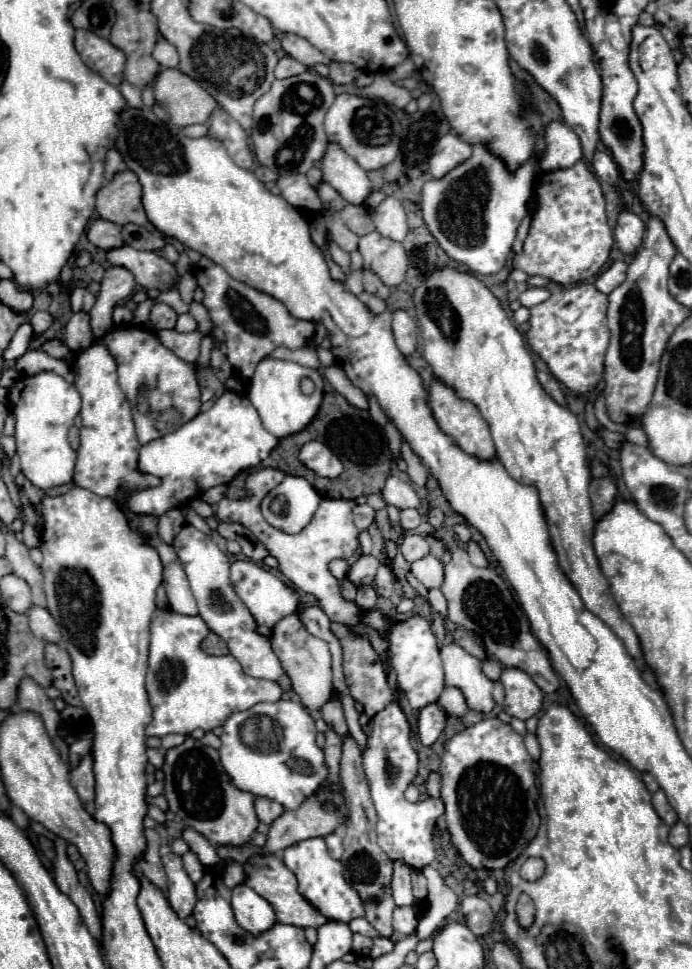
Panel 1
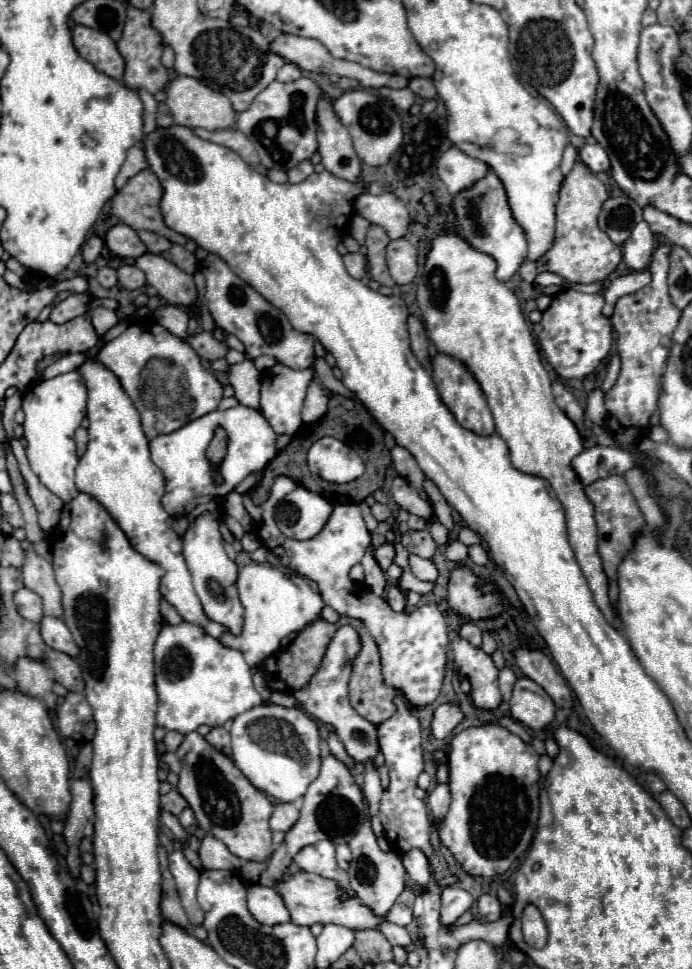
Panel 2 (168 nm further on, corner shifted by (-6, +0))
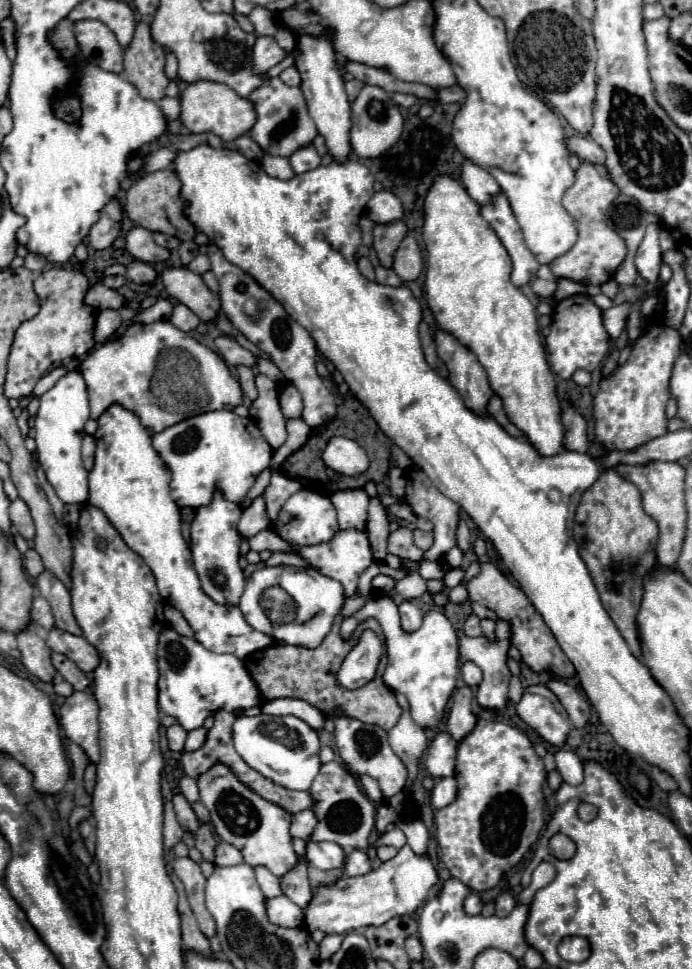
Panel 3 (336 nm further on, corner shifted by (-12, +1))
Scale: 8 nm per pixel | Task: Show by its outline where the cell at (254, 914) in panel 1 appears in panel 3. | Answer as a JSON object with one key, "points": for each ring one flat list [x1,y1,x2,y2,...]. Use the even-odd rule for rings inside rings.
{"points":[[284,894,266,900,266,914,268,914,270,922,276,926,298,928,304,924,304,910,300,906,296,906]]}

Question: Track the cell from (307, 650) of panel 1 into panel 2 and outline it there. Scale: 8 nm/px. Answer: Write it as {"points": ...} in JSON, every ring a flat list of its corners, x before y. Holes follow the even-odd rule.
{"points":[[350,625,340,627,338,633,334,635,332,643,326,649,324,661,320,671,312,677,312,681,306,685,306,689,296,691,294,697,300,703,300,707,310,713,312,719,318,719,326,725,334,727,336,737,342,741,346,753,358,761,358,763,366,763,366,761,374,761,378,755,378,735,376,735,376,725,372,725,370,721,366,721,364,717,360,717,352,705,348,703,348,681,350,681,350,673,352,673,352,661,358,657,360,651,360,639,358,639,358,631]]}

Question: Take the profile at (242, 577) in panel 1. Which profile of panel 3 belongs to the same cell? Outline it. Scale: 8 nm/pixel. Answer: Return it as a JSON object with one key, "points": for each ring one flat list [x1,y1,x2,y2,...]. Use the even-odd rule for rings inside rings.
{"points":[[266,566,266,568,260,568,260,570,256,570,250,578,248,578,248,582,246,582,246,590,244,590,244,594,242,594,242,598,240,598,240,610,242,610,242,614,244,614,244,618,246,618,246,622,254,628,254,630,258,630,258,632,264,632,264,634,268,634,268,636,272,636,274,638,274,634,272,634,272,622,268,620,268,616,260,610,260,604,258,604,258,598,260,598,260,594,262,594,262,590,266,590,266,588,272,588,272,586,280,586,280,588,284,588,292,598,294,598,294,602,296,602,296,620,298,622,305,622,309,620,316,614,316,612,320,612,322,608,326,608,326,606,334,606,334,614,338,614,340,612,340,608,342,608,342,604,344,604,344,590,342,590,342,586,340,586,340,582,336,582,336,580,332,580,332,578,328,578,328,576,322,576,320,572,316,572,316,570,310,570,310,568,302,568,302,570,294,570,292,566]]}

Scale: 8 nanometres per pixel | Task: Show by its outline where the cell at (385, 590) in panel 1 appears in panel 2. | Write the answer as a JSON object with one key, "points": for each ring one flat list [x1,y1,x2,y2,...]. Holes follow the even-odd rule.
{"points":[[390,587,386,599,394,611,406,611,406,593,400,587]]}

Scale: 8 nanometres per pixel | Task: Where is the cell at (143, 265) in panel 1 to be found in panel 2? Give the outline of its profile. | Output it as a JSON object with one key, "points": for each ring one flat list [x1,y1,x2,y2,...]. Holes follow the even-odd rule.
{"points":[[146,253,136,259,136,267,140,267,146,273,148,285,152,285,158,291,158,295,168,303,178,307,194,305,198,291,192,275,184,273,168,259,154,253]]}

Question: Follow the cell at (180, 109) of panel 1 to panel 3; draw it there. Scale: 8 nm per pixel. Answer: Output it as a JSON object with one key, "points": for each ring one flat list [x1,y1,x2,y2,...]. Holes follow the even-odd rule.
{"points":[[200,80,200,82,188,84,180,94,180,104,182,104,180,120,190,132,214,132,224,142,246,134,252,128,252,122,256,122,256,112,252,102,246,98,240,98,234,90,218,82]]}

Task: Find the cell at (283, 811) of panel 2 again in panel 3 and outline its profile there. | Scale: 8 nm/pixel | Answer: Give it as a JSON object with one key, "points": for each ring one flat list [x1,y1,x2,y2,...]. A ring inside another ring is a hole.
{"points":[[302,810,298,814,292,814,290,818,290,834,302,840,308,840,308,834,312,834,312,826,316,826,316,816,312,810]]}

